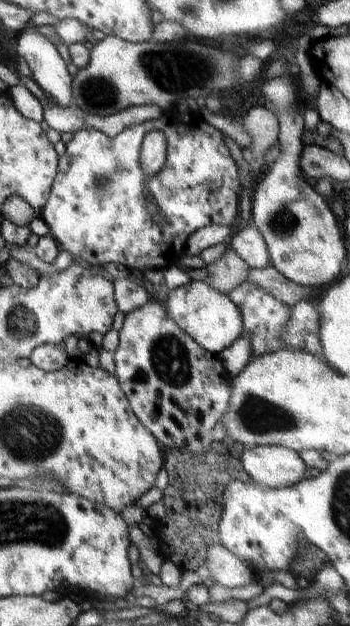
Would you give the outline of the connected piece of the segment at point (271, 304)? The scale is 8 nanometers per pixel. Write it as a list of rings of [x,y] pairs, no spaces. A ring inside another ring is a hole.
[[[241,283],[239,287],[235,287],[229,294],[229,299],[239,307],[241,317],[243,317],[243,335],[251,341],[252,357],[259,357],[263,353],[273,353],[273,351],[282,351],[283,349],[292,350],[289,345],[285,345],[281,341],[281,333],[287,325],[289,319],[289,307],[285,306],[281,301],[277,301],[273,295],[265,293],[261,287],[253,285],[253,283]]]

